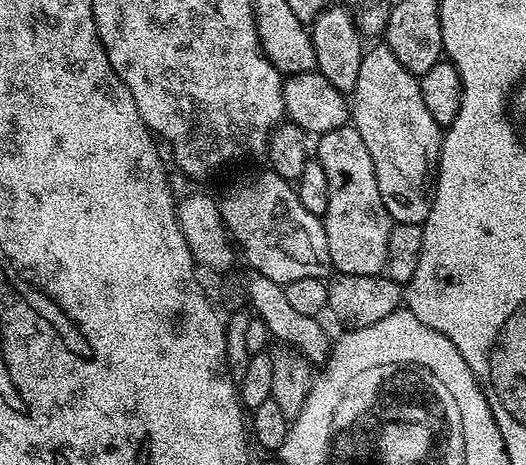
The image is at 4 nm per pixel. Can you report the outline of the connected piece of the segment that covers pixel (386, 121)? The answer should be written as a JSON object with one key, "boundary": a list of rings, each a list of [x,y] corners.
{"boundary":[[[387,45],[364,49],[357,84],[349,95],[349,118],[355,130],[361,132],[361,140],[365,140],[365,149],[369,151],[369,160],[373,160],[373,172],[377,176],[377,189],[381,192],[381,200],[385,200],[392,223],[422,226],[431,211],[431,200],[435,197],[441,128],[433,116],[429,116],[429,108],[425,108],[419,78],[407,71],[405,64],[393,56]]]}

